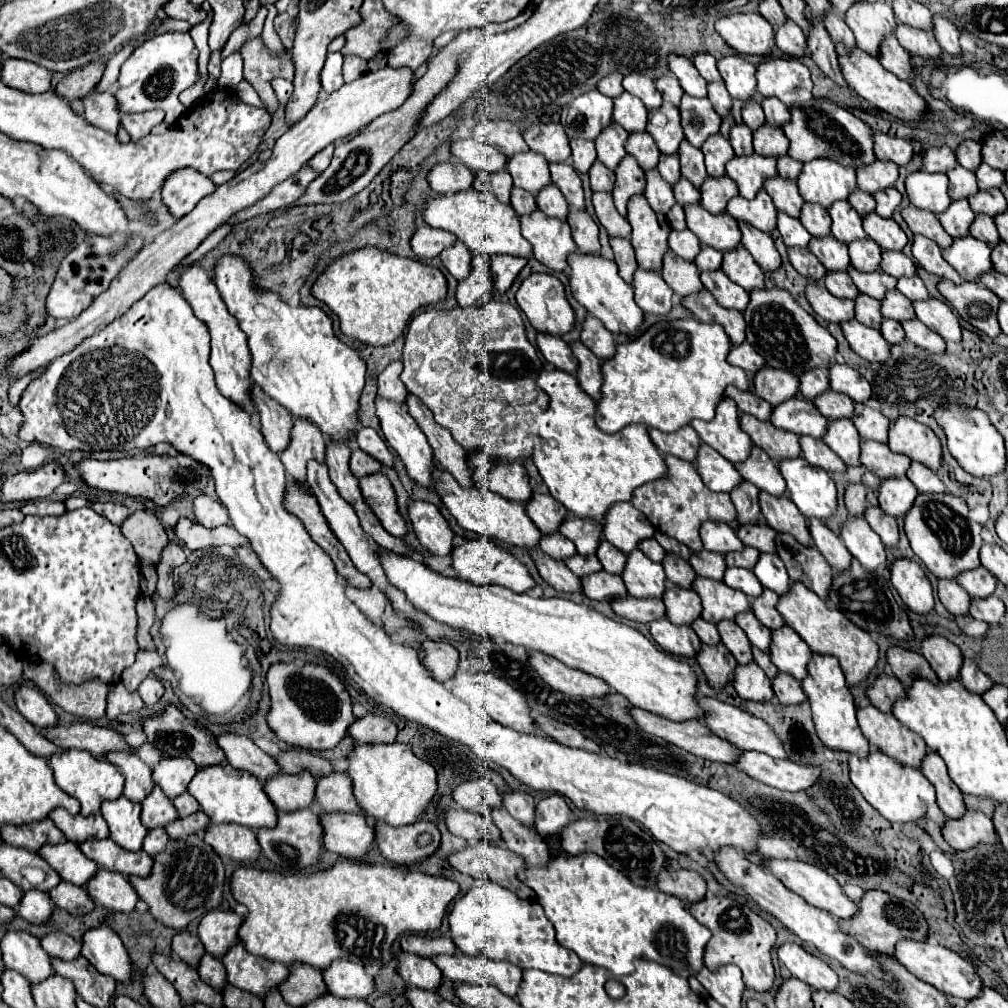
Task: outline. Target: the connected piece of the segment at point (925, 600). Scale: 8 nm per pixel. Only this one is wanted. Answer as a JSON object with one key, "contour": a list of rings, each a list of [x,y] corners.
{"contour":[[[908,558],[894,560],[890,564],[890,580],[910,610],[918,614],[934,610],[932,586],[918,562]]]}

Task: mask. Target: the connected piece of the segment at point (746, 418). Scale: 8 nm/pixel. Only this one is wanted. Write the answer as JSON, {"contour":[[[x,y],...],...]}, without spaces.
{"contour":[[[740,414],[740,428],[752,438],[756,446],[762,446],[762,450],[766,450],[774,462],[800,456],[798,436],[792,432],[780,430],[770,422],[762,422],[750,414]]]}

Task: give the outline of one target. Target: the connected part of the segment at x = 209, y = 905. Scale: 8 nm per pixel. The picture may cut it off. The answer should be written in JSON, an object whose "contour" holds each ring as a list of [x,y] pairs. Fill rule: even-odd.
{"contour":[[[190,834],[178,840],[170,838],[164,850],[154,856],[150,876],[128,878],[138,898],[148,904],[148,912],[158,922],[176,930],[184,930],[194,918],[200,918],[206,912],[216,910],[220,906],[224,880],[224,864],[220,856],[214,852],[214,848],[210,848],[204,842],[202,834]]]}

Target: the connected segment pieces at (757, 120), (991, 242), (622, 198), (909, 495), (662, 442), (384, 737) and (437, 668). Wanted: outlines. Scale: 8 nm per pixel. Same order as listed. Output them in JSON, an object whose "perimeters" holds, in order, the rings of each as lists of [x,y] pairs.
{"perimeters":[[[[754,100],[750,102],[744,102],[742,104],[742,120],[746,126],[750,126],[750,130],[756,130],[758,126],[764,124],[764,112],[762,112],[762,106]]],[[[976,214],[974,222],[970,224],[970,232],[974,238],[986,242],[988,246],[996,246],[996,242],[1000,242],[1000,234],[996,232],[994,220],[986,214]]],[[[626,154],[622,158],[622,162],[616,166],[614,174],[616,174],[616,182],[614,182],[614,190],[612,190],[614,204],[616,204],[618,212],[622,212],[626,216],[626,204],[628,204],[630,196],[644,192],[644,184],[646,184],[644,170],[638,166],[634,156]]],[[[884,478],[878,486],[878,502],[886,514],[904,516],[914,504],[918,490],[908,478]]],[[[682,426],[680,430],[670,434],[662,434],[660,430],[648,428],[648,434],[662,454],[672,454],[676,458],[694,462],[694,454],[700,446],[700,438],[692,426]]],[[[368,712],[362,718],[356,718],[350,728],[350,736],[356,742],[394,742],[396,740],[396,724],[384,716]]],[[[426,640],[422,662],[438,682],[448,682],[458,672],[458,650],[444,640]]]]}

